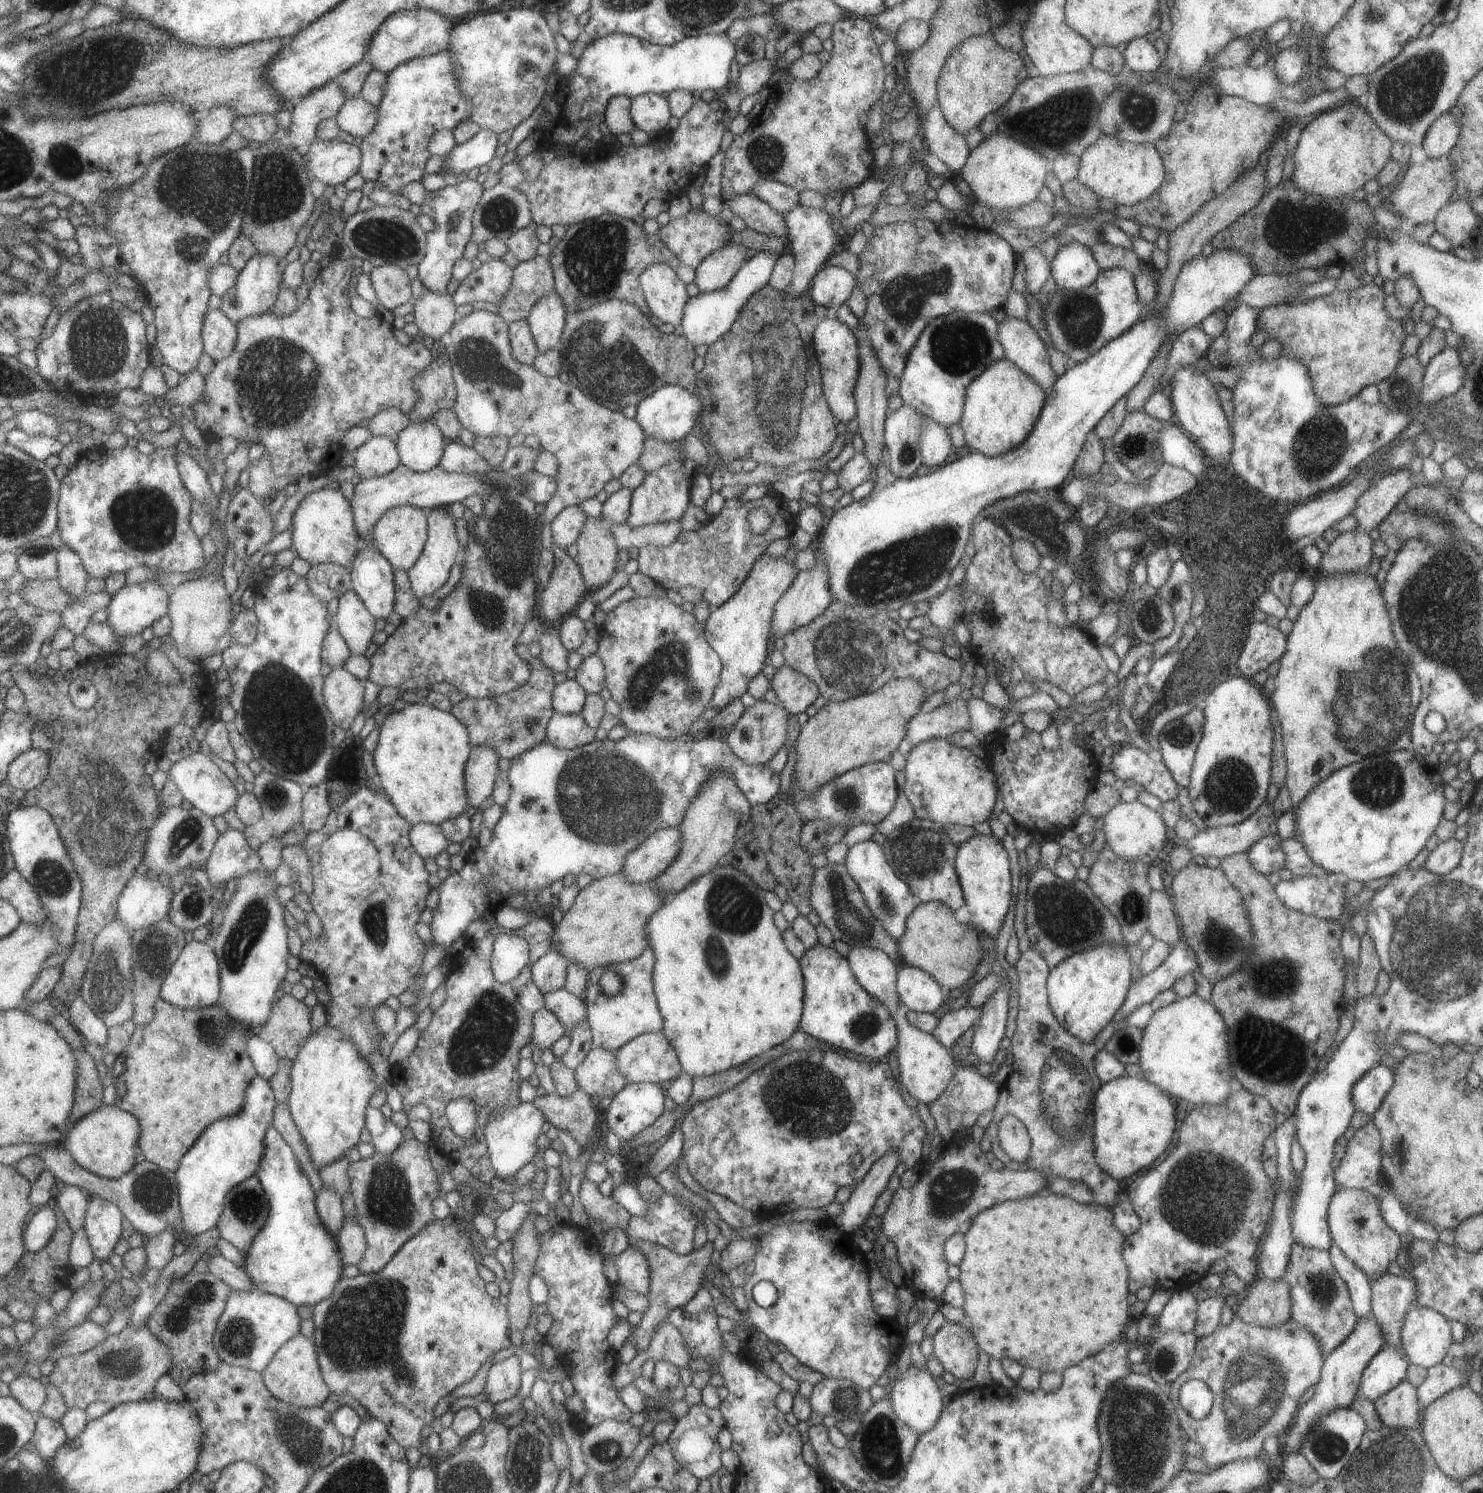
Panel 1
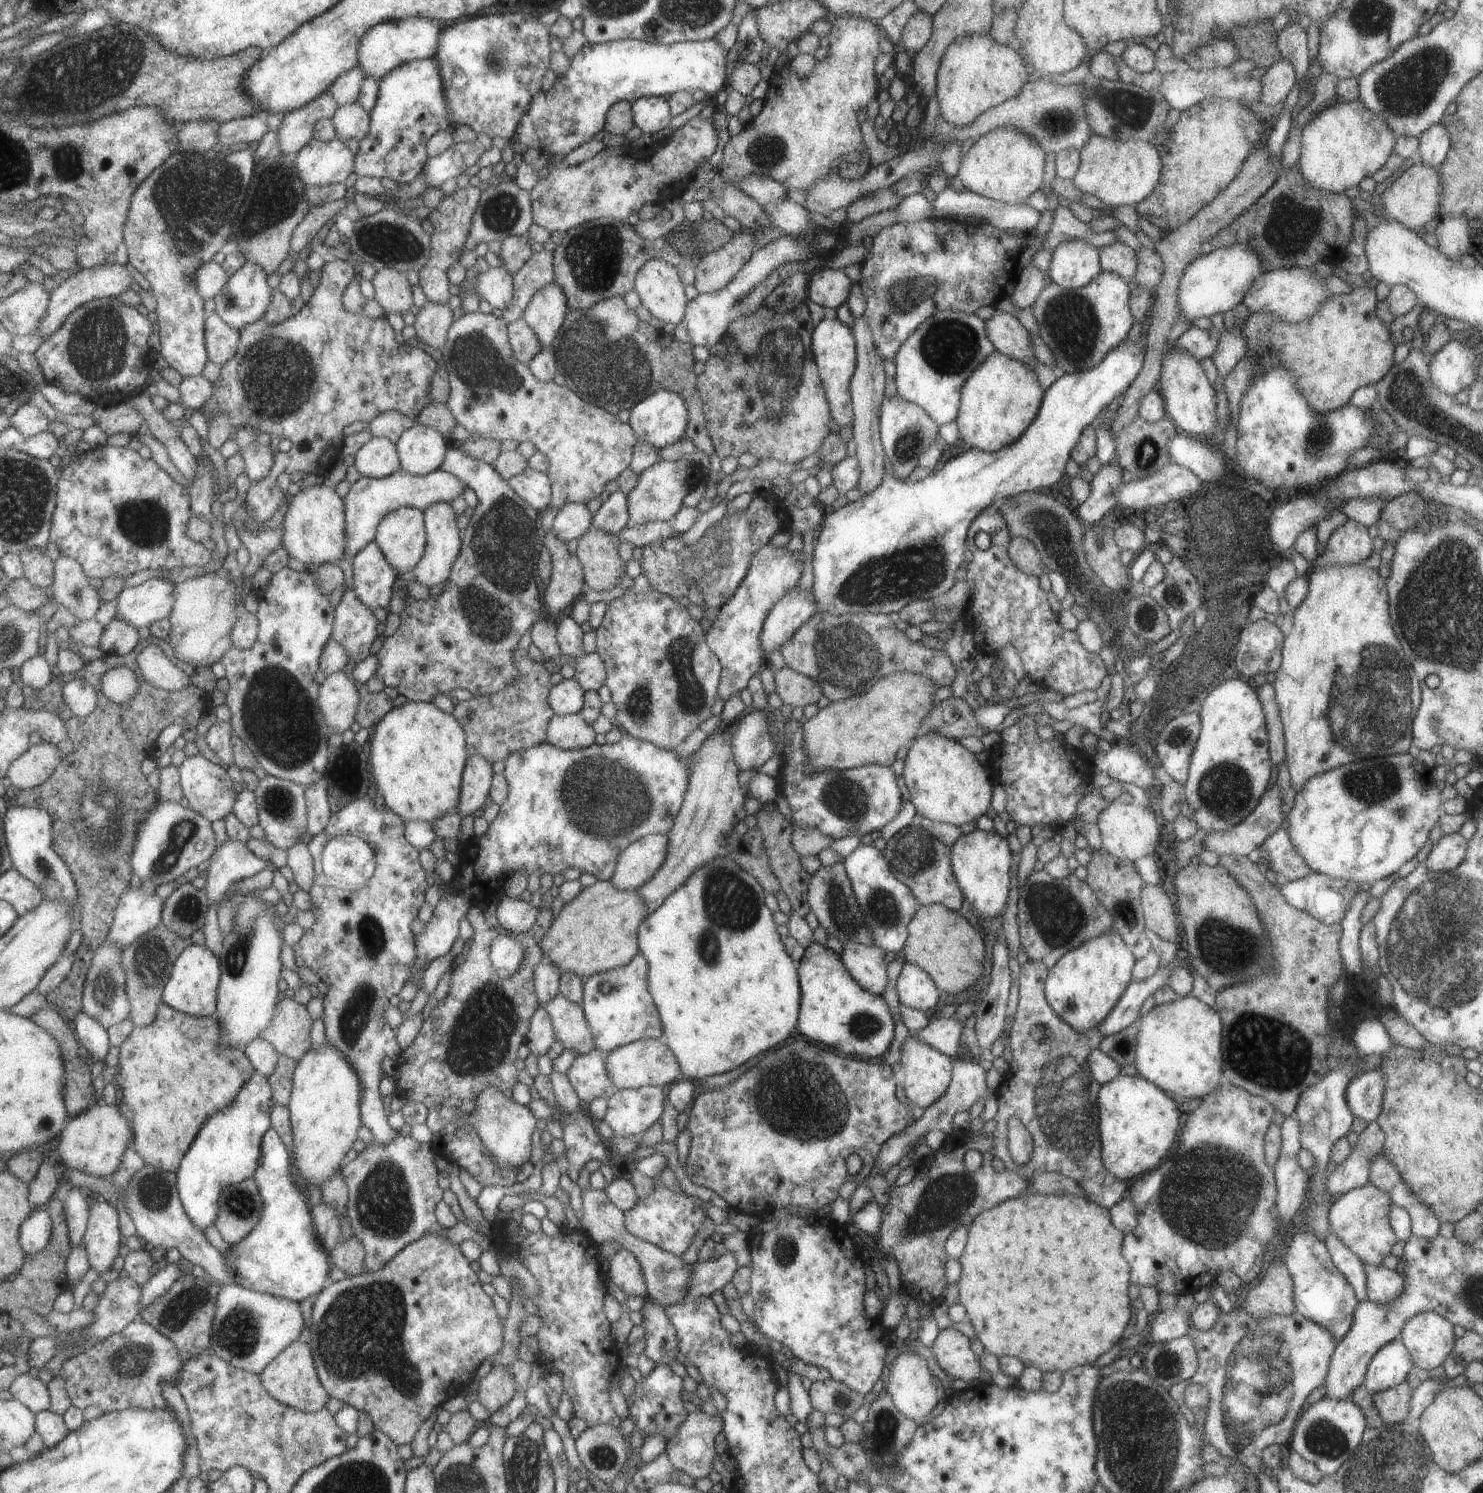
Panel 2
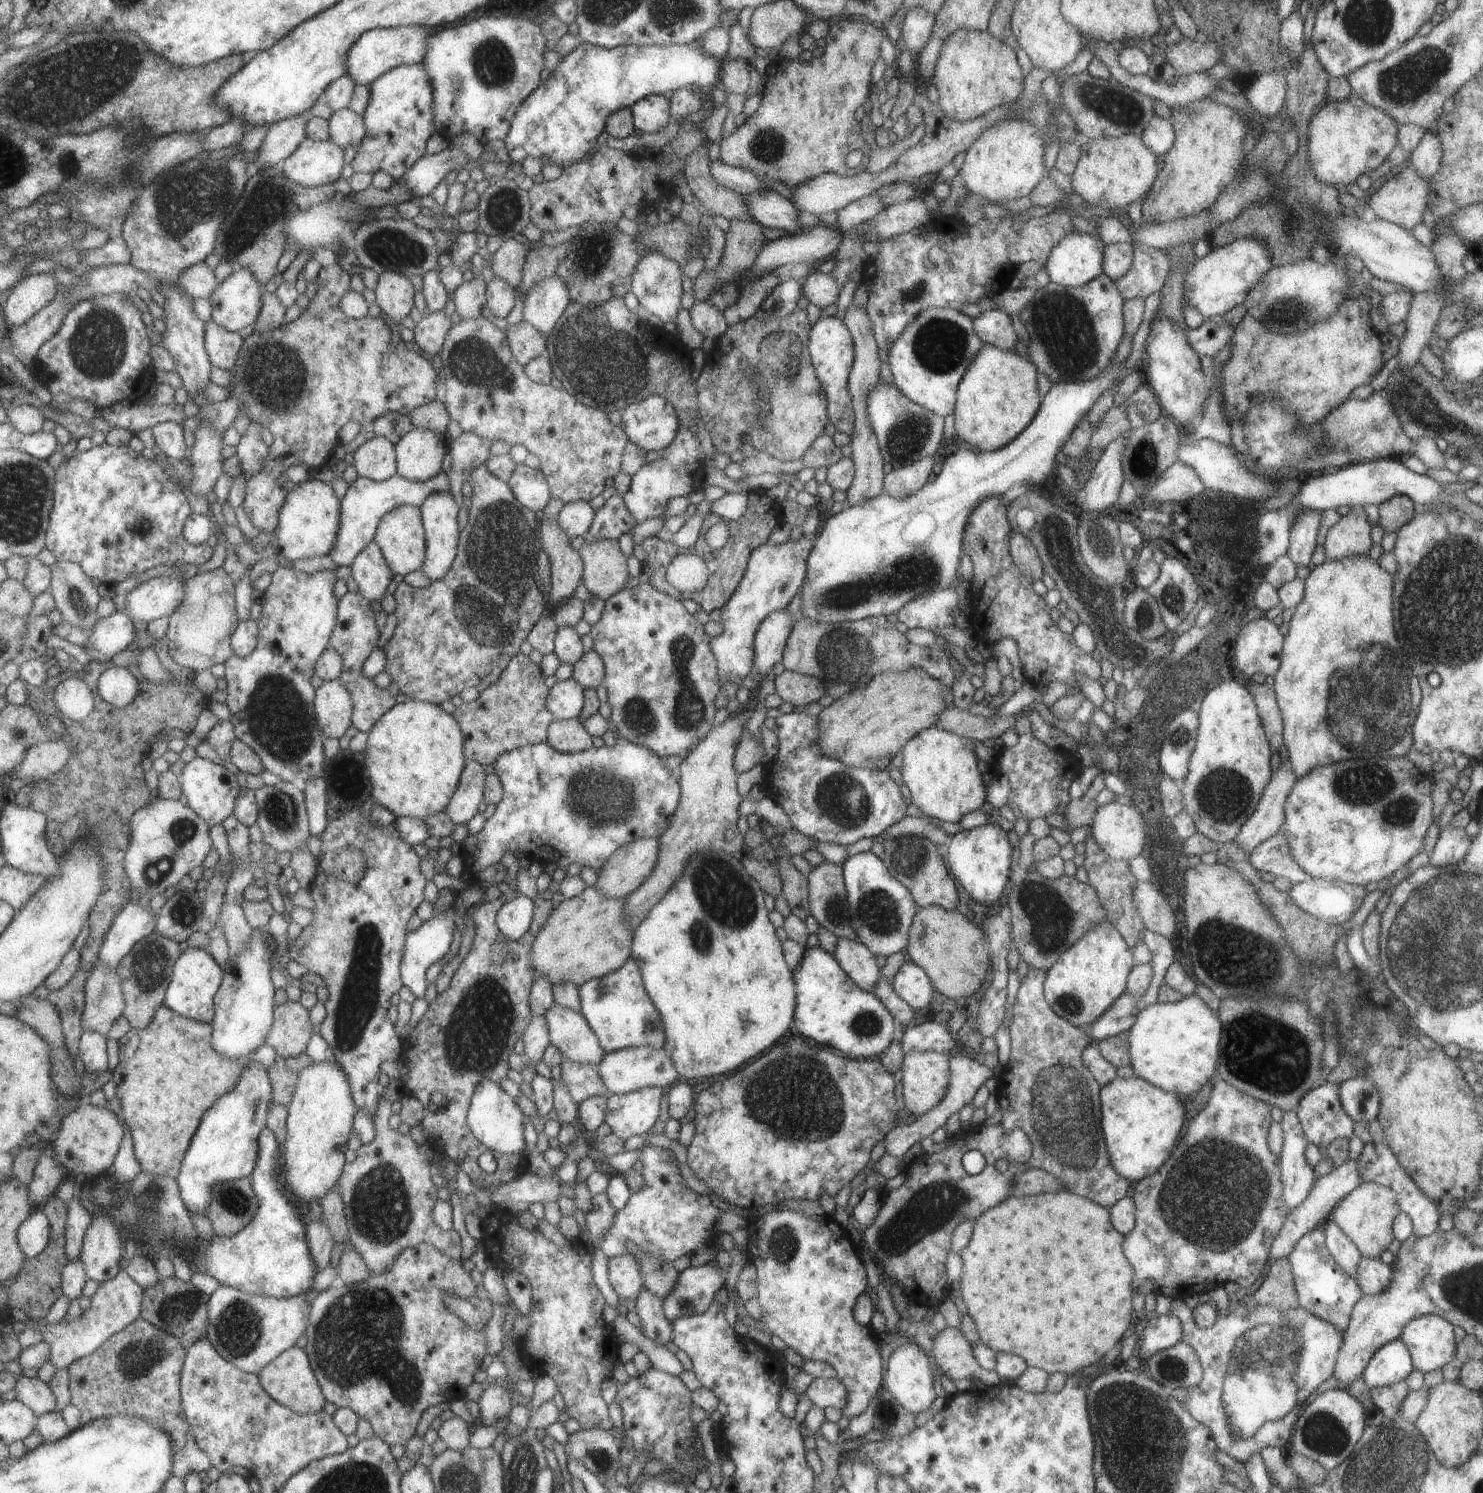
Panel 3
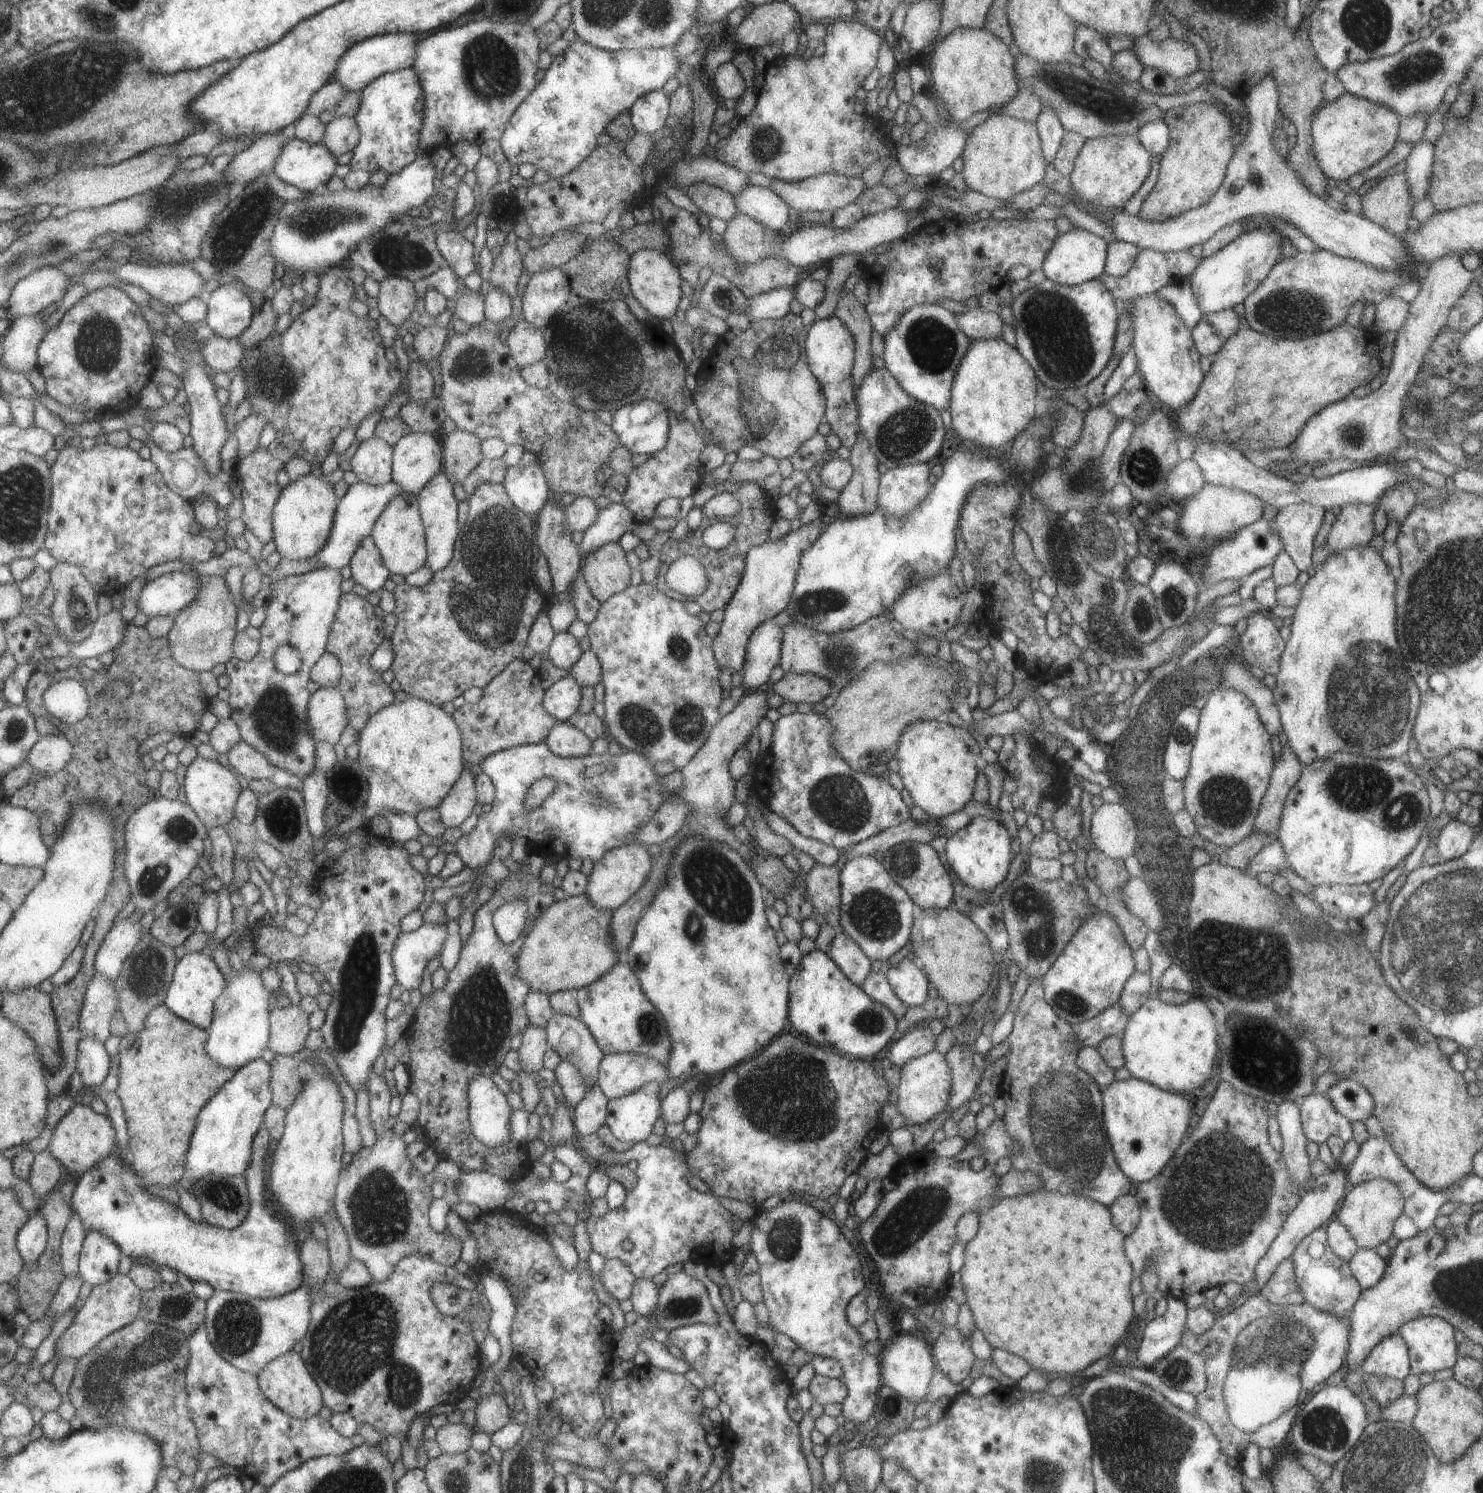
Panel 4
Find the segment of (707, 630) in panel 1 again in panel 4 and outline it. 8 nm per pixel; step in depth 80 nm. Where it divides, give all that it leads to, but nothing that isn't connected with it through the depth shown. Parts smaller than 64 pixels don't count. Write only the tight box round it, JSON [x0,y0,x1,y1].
[712,517,824,673]

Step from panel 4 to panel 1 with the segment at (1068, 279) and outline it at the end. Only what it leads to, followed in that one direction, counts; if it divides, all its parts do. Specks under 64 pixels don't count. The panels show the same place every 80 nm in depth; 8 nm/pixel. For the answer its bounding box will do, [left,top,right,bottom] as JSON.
[1050,243,1100,289]

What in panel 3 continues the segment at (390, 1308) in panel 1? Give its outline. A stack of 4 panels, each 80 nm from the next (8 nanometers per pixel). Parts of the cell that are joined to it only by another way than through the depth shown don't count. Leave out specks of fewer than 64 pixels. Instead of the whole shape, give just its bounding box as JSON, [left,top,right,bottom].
[305,1242,487,1446]

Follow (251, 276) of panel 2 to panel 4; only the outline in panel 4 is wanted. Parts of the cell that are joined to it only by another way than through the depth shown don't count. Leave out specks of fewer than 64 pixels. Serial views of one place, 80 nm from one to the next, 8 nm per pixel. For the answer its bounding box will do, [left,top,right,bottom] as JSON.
[206,279,255,338]

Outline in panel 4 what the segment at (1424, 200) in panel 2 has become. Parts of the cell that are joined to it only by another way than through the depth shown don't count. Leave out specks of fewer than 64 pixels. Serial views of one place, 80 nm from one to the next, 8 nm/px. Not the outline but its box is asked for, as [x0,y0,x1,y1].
[1360,172,1413,235]

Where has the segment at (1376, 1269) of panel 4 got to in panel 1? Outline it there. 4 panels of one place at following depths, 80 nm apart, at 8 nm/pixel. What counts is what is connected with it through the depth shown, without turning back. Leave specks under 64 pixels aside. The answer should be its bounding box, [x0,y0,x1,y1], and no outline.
[1370,1271,1415,1349]

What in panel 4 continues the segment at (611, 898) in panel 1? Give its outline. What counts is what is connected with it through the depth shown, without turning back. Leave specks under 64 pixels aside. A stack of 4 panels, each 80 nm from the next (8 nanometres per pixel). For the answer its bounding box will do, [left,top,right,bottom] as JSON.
[515,894,622,996]

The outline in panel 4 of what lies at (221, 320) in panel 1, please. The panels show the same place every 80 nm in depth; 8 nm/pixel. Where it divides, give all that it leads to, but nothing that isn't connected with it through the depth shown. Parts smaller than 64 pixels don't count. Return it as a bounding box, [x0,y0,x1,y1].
[203,331,246,374]

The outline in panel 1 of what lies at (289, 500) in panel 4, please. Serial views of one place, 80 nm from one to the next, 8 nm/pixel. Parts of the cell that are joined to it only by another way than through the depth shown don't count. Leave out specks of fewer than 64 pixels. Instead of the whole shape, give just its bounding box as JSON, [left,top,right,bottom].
[291,486,363,566]

